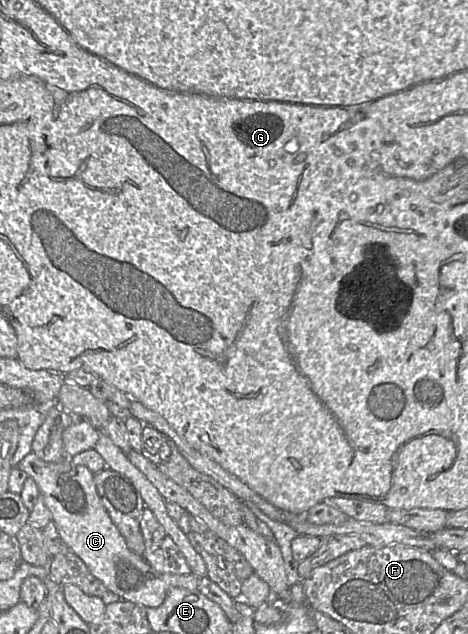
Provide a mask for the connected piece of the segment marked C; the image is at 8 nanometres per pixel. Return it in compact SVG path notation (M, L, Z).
M29 453L16 466L34 479L39 487L40 494L51 512L62 542L67 545L86 564L89 571L112 593L118 595L120 601L131 601L143 605L146 608L157 608L163 604L168 591L173 587L181 587L188 590L197 590L200 577L193 573L187 575L173 575L159 573L154 570L143 556L132 552L113 523L108 511L102 504L98 495L94 474L84 465L74 465L72 457L66 457L58 463L49 463L40 459L36 454Z

